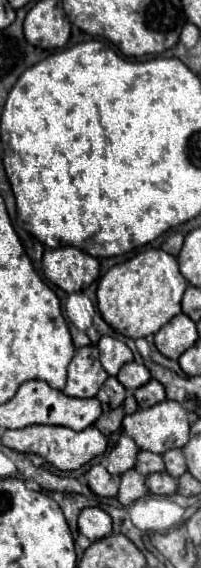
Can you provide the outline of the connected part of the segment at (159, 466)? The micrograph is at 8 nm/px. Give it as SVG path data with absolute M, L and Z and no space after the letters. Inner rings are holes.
M139 450L135 470L141 472L143 476L149 476L153 472L165 472L165 464L163 464L163 458L159 454L153 454L149 450Z

